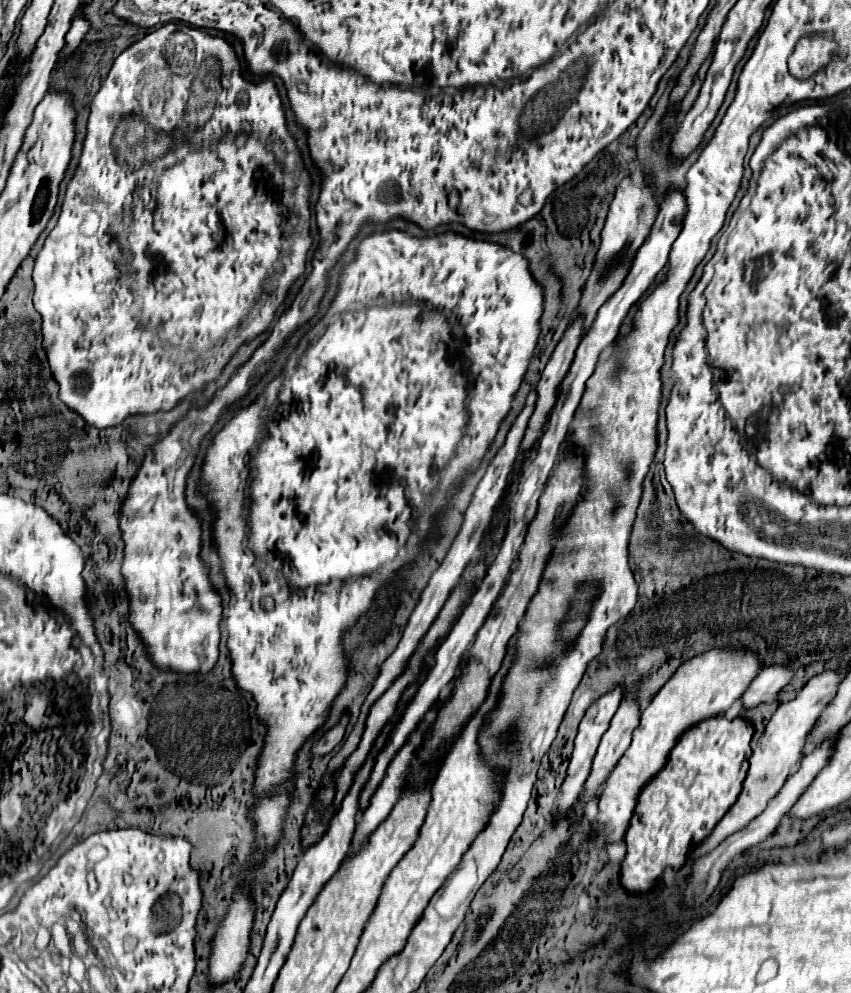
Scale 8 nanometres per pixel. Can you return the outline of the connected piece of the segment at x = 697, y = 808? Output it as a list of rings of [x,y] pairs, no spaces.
[[[711,716],[679,736],[677,744],[669,752],[667,764],[639,792],[633,818],[625,834],[627,856],[621,868],[621,882],[629,892],[647,892],[653,888],[667,866],[679,870],[687,862],[693,846],[701,844],[705,836],[709,836],[709,832],[715,828],[717,820],[721,820],[721,816],[725,816],[725,812],[735,804],[749,769],[753,732],[753,724],[745,718],[727,720],[725,716]]]

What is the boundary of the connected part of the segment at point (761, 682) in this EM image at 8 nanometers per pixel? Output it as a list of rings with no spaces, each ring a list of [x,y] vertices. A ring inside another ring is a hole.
[[[781,664],[781,666],[767,666],[759,672],[759,676],[751,682],[747,692],[743,694],[741,702],[743,708],[753,708],[761,702],[773,700],[793,678],[793,668],[791,664]]]

